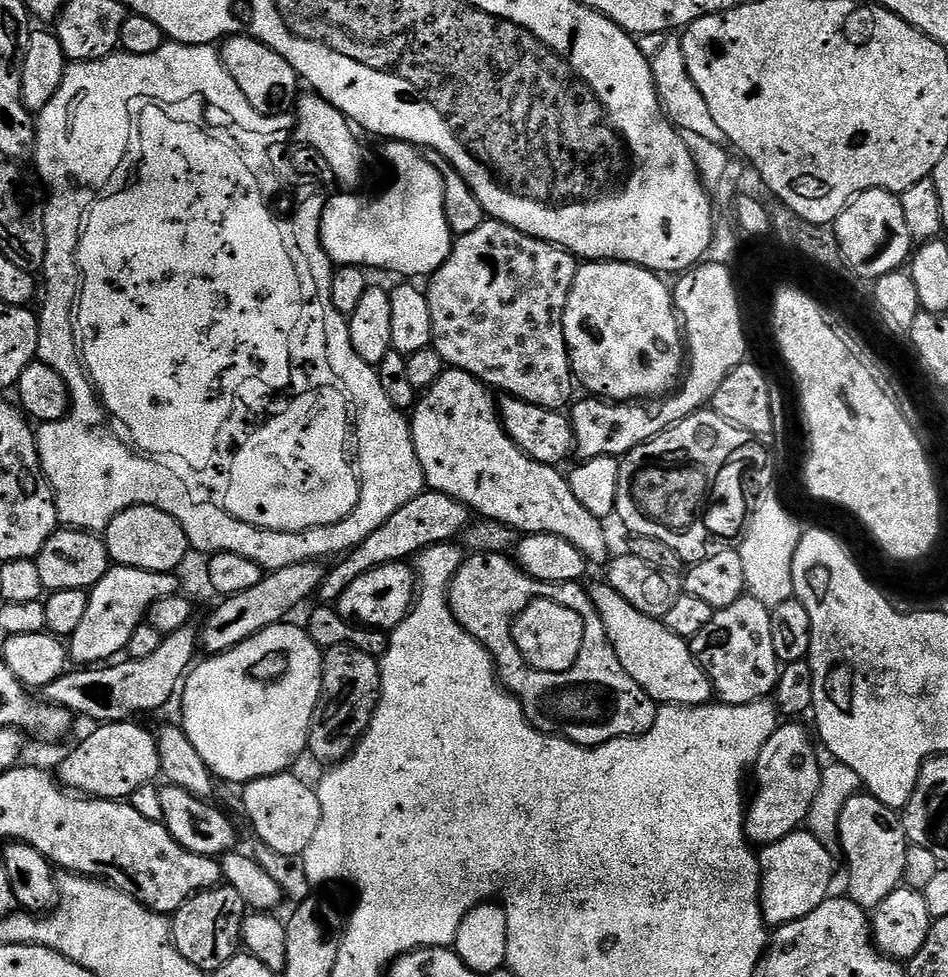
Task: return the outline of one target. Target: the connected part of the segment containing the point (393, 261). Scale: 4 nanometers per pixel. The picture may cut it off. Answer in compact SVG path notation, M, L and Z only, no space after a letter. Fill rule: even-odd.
M388 142L385 145L384 156L396 175L392 188L386 189L372 201L364 196L356 196L360 194L344 194L348 196L336 196L332 201L329 199L324 205L320 223L320 241L336 266L354 264L365 270L381 268L384 272L397 272L400 278L431 277L432 273L444 265L446 258L452 253L454 243L452 231L446 222L444 183L438 170L430 166L427 155L421 154L413 145L403 142Z

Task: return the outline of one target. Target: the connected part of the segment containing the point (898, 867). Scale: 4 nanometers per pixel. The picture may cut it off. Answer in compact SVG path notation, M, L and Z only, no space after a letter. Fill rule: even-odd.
M867 794L850 797L840 814L839 842L842 860L848 863L847 895L860 908L876 909L895 888L904 884L906 850L910 847L910 841L904 832L904 821L898 815L897 809L887 808L882 802L878 802L878 798Z

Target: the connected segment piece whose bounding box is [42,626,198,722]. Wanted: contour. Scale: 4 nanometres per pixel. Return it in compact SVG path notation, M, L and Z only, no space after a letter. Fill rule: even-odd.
M189 626L163 637L158 650L154 650L150 658L128 660L124 664L112 662L107 666L88 666L83 670L76 670L80 672L69 670L43 688L43 699L77 717L89 716L96 720L92 722L132 720L139 717L136 716L139 712L156 712L171 702L172 695L174 700L186 673L197 659L198 632L194 629L195 627Z

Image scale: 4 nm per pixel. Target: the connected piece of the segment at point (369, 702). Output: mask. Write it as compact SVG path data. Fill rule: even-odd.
M349 644L334 646L324 652L324 681L320 691L320 700L316 703L316 712L310 722L307 751L312 752L316 760L321 760L324 766L335 766L341 760L347 760L349 754L356 749L364 737L365 730L376 717L376 708L380 704L380 662L379 659Z

